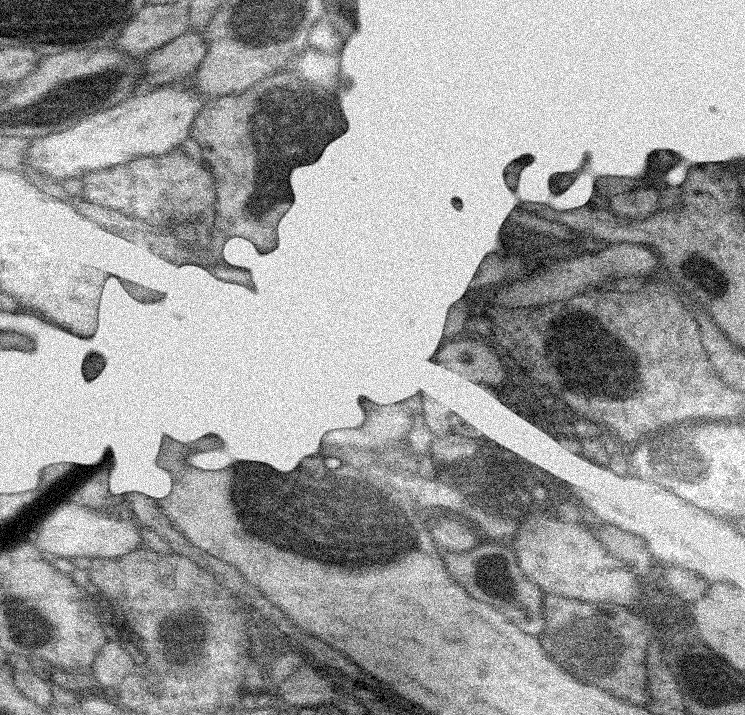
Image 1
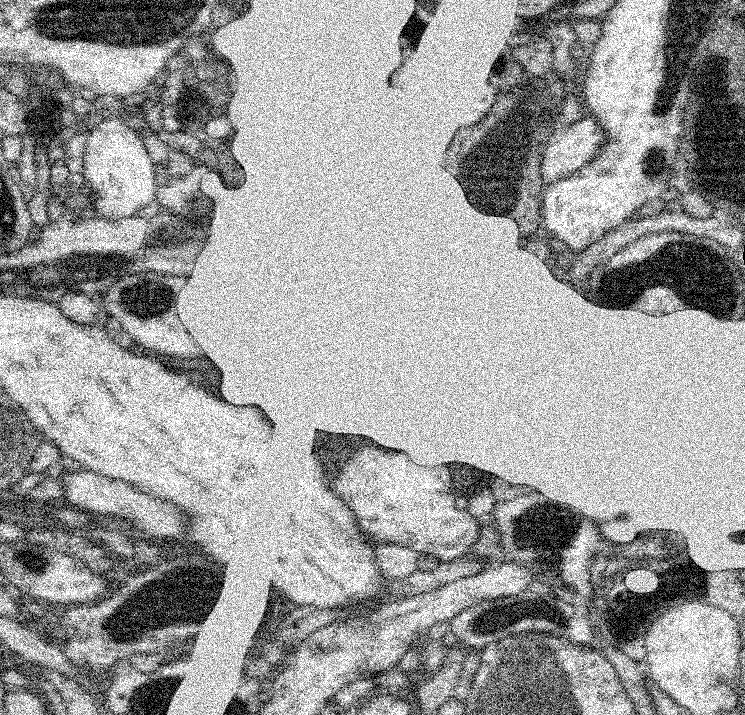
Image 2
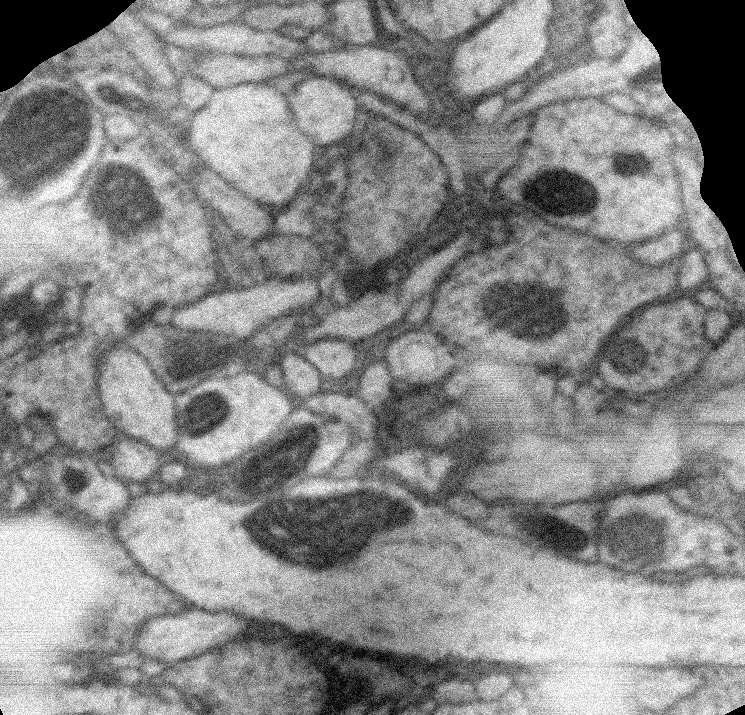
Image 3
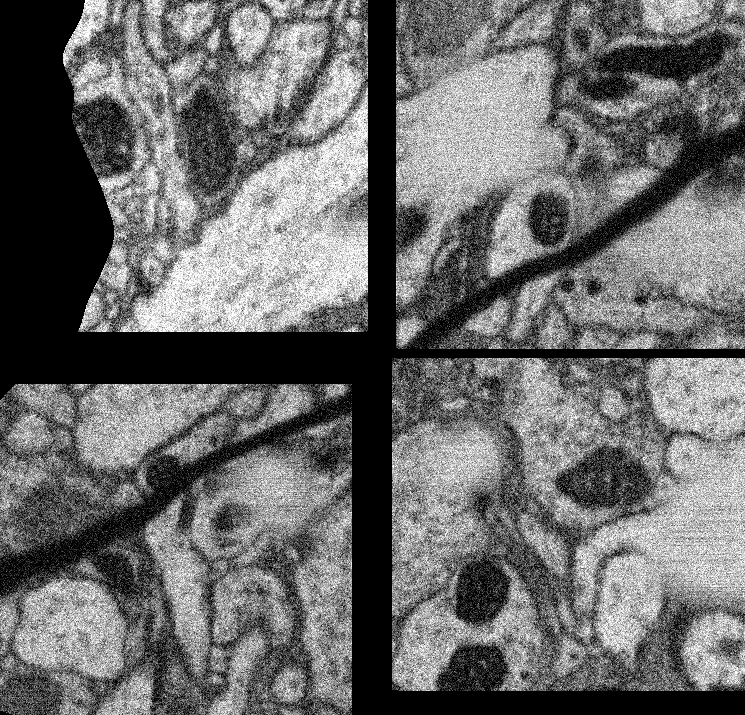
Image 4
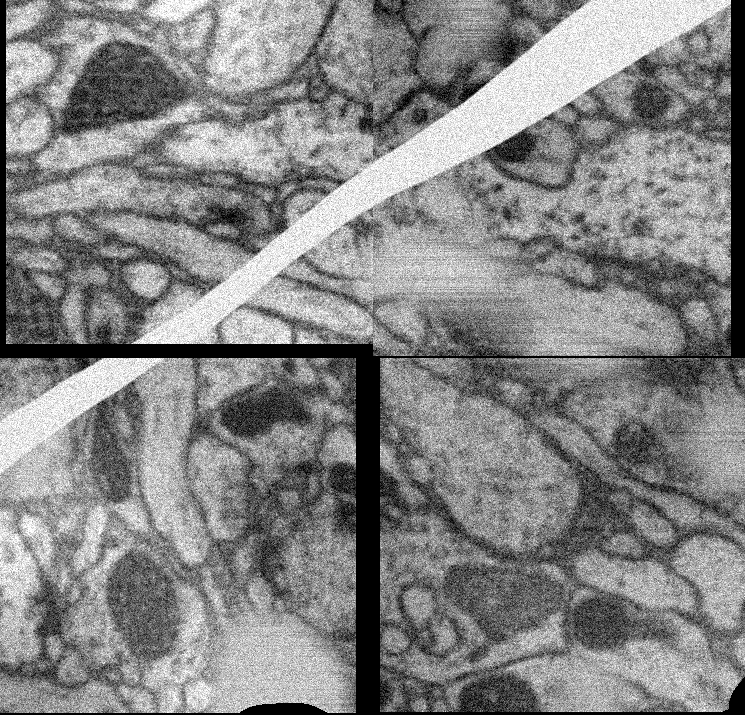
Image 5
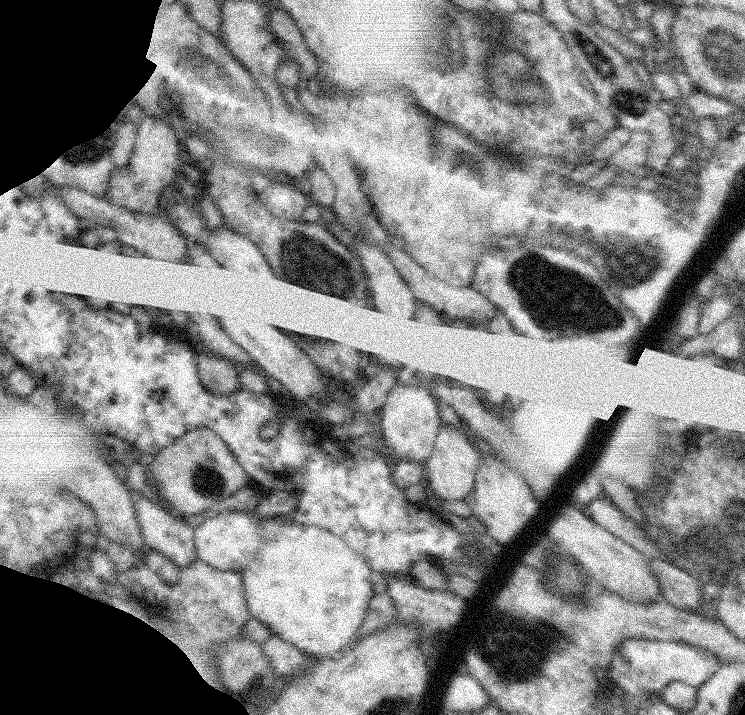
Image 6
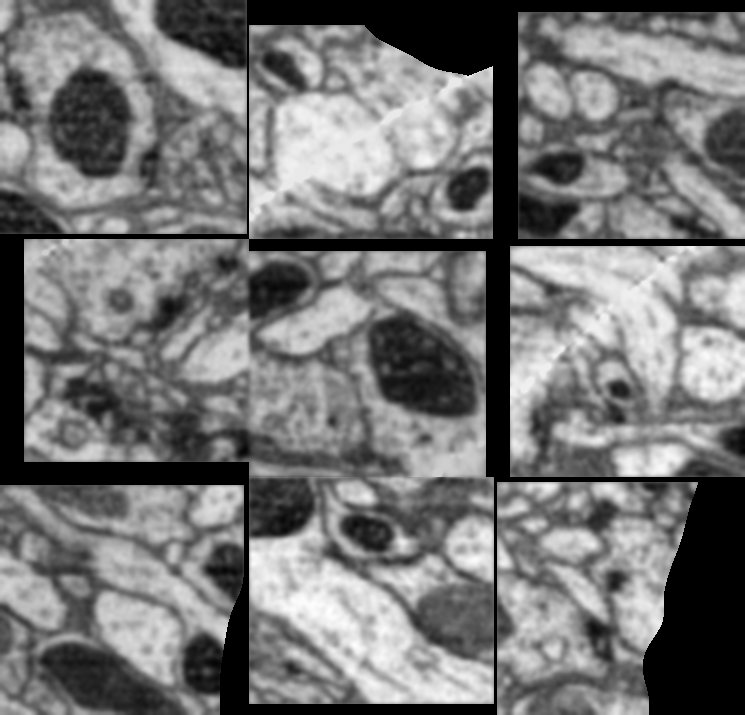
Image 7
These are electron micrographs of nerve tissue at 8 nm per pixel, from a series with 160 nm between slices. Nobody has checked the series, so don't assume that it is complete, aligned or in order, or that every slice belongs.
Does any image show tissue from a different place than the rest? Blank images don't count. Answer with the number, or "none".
none

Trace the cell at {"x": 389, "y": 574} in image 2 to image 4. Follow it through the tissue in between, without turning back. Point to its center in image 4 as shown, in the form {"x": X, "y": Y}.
{"x": 238, "y": 405}

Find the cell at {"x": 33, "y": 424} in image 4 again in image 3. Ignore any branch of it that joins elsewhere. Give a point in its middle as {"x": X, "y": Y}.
{"x": 655, "y": 688}

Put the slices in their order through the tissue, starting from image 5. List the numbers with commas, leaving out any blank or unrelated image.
5, 6, 7, 1, 3, 4, 2

